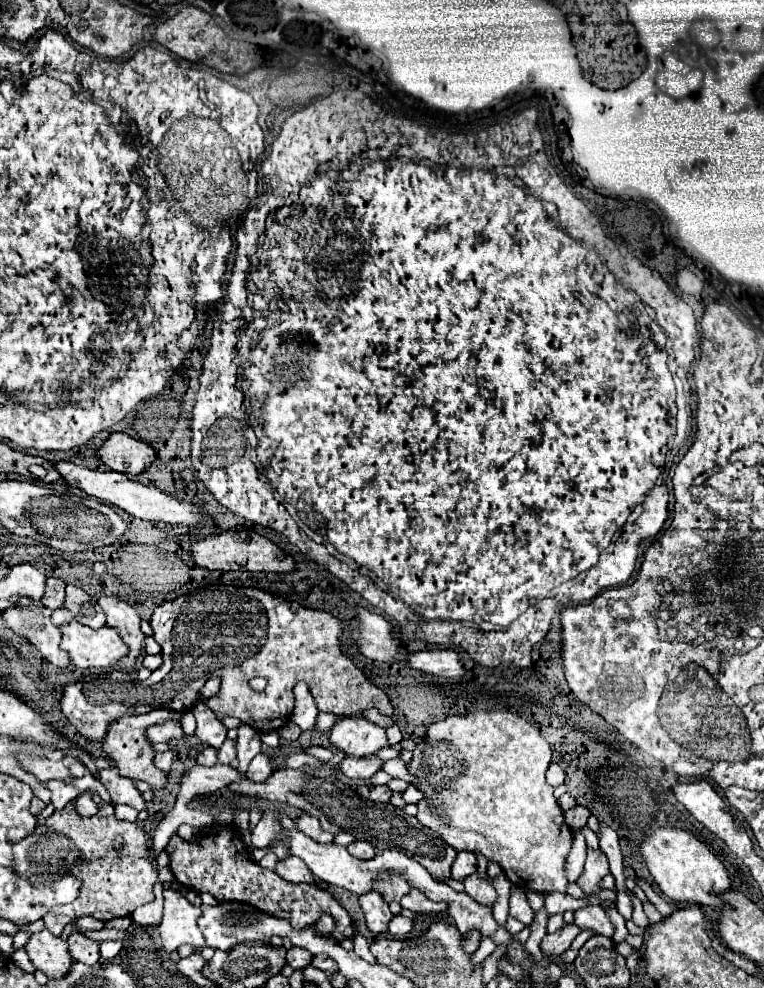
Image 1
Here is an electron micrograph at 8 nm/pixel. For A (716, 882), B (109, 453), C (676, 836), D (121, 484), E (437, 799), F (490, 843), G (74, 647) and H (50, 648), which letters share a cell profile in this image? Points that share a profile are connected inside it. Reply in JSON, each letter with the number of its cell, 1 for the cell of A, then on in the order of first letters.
{"A":1,"B":2,"C":1,"D":3,"E":4,"F":4,"G":5,"H":6}

